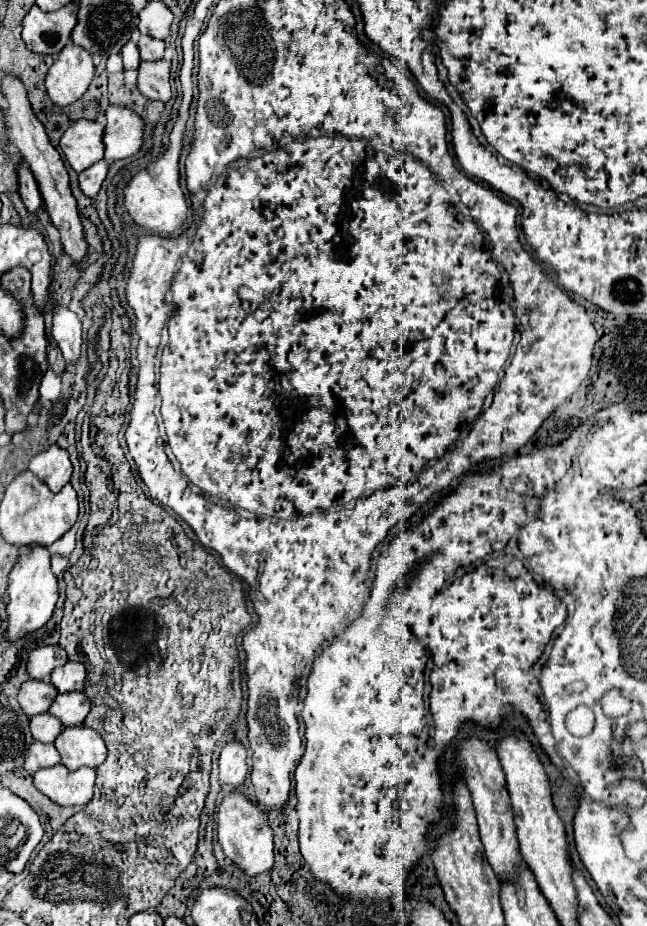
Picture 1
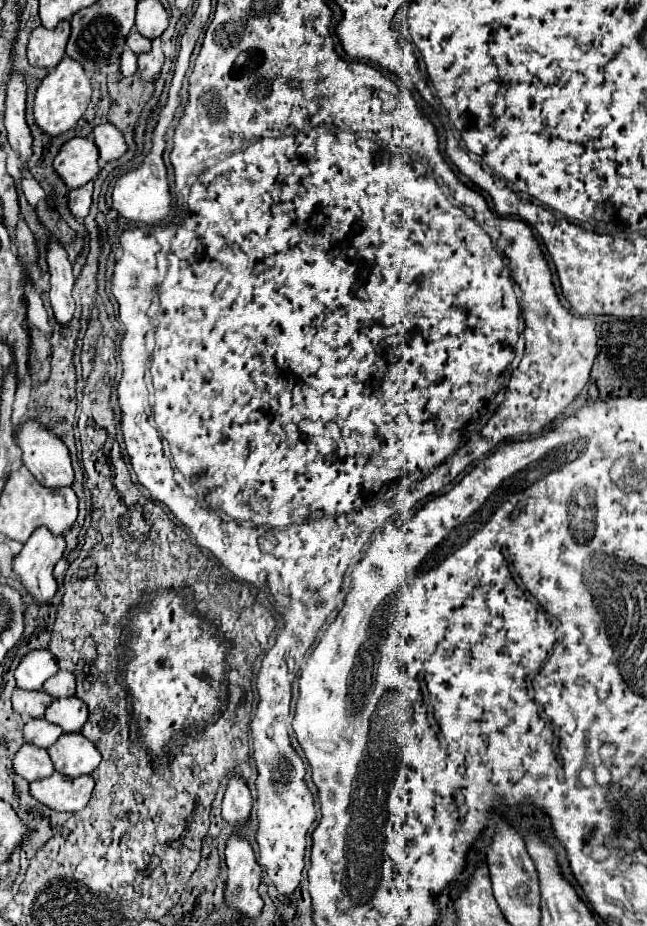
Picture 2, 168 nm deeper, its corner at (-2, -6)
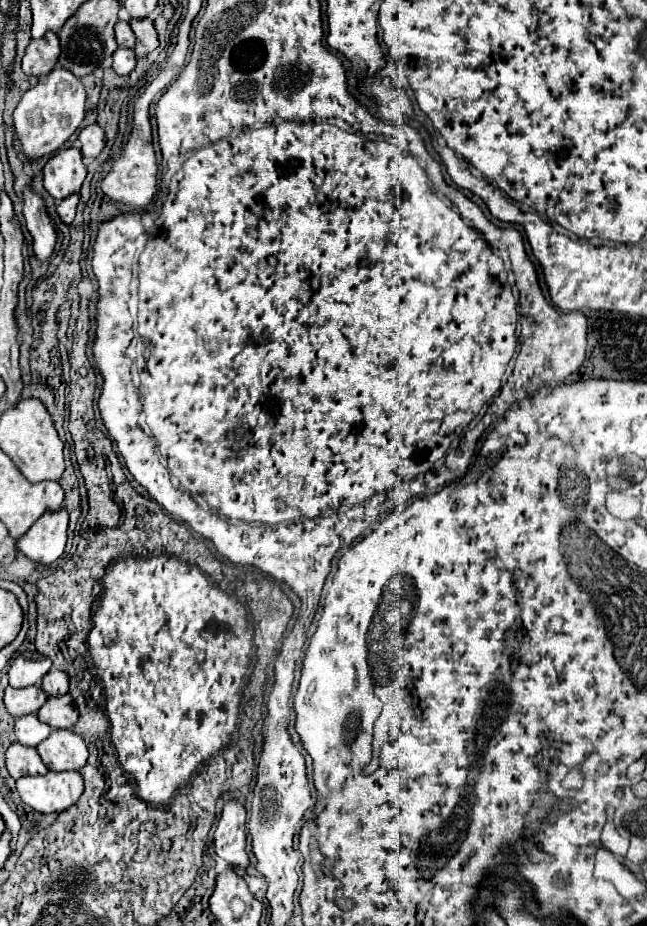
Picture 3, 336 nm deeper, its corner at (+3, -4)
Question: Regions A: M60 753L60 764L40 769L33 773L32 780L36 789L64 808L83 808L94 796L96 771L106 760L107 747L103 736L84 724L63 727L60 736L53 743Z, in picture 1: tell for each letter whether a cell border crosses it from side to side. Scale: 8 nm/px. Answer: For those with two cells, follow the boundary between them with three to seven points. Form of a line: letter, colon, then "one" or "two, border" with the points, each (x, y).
A: two, border (60, 764), (72, 770), (83, 766), (94, 768)

